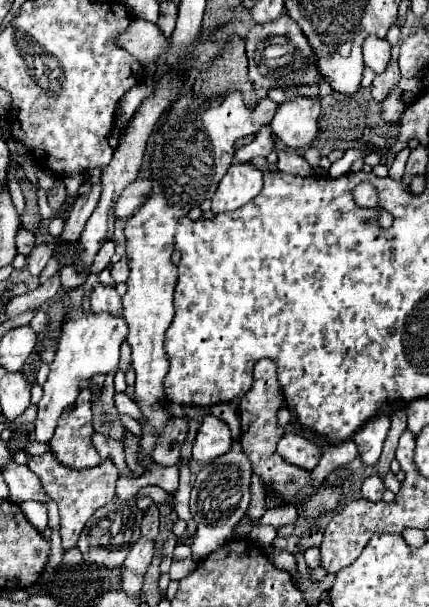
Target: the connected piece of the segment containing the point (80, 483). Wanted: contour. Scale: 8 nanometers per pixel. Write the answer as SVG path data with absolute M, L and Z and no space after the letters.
M45 452L41 456L33 456L27 466L31 472L35 472L39 476L45 494L59 504L63 550L73 548L79 540L79 534L81 534L85 522L93 516L93 512L115 498L115 482L119 478L119 470L115 468L115 464L111 460L105 460L101 466L87 468L87 470L65 468L61 462L57 462L53 458L51 452Z

